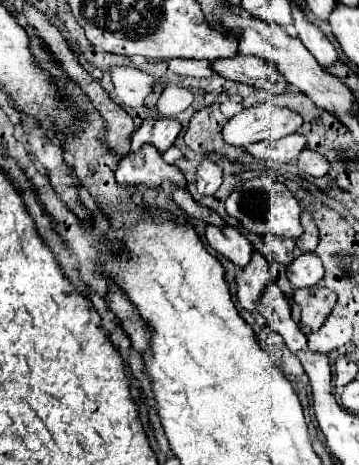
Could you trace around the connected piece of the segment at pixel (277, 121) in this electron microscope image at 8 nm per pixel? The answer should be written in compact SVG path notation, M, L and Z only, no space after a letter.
M265 101L231 117L223 127L223 137L229 145L247 147L257 141L281 139L285 135L297 133L301 123L303 121L299 113Z

